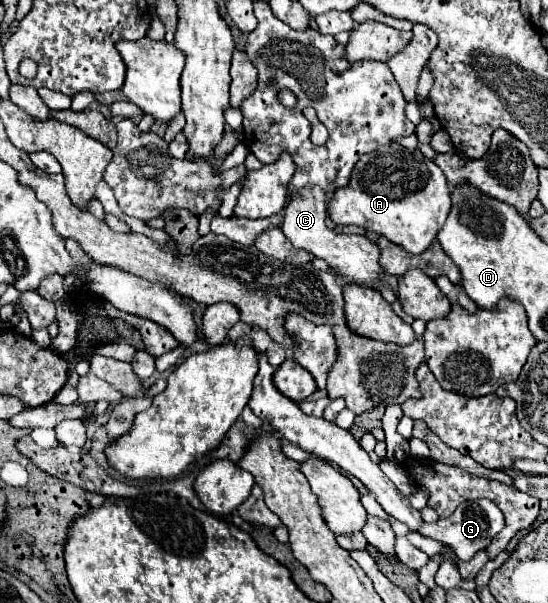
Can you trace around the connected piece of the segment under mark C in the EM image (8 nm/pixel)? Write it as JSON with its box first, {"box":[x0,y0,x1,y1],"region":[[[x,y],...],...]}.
{"box":[280,185,396,305],"region":[[[312,185],[310,189],[300,189],[298,193],[290,193],[286,209],[284,209],[284,219],[280,225],[282,233],[290,239],[290,243],[294,247],[306,249],[306,251],[314,253],[316,257],[328,261],[332,265],[332,269],[342,273],[344,277],[348,277],[348,281],[378,289],[382,293],[382,297],[392,305],[396,301],[396,295],[378,277],[378,273],[382,273],[378,245],[362,235],[340,235],[340,233],[328,229],[326,201],[328,201],[328,195],[322,189],[318,189],[318,185]]]}

